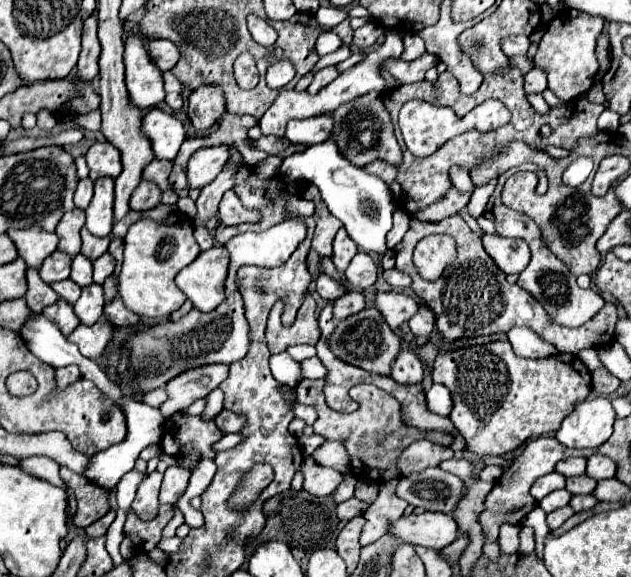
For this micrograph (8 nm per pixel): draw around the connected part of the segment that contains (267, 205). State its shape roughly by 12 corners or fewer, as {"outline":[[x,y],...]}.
{"outline":[[255,175],[235,185],[243,205],[261,209],[261,221],[221,224],[217,243],[239,233],[265,231],[287,217],[277,179]]}

